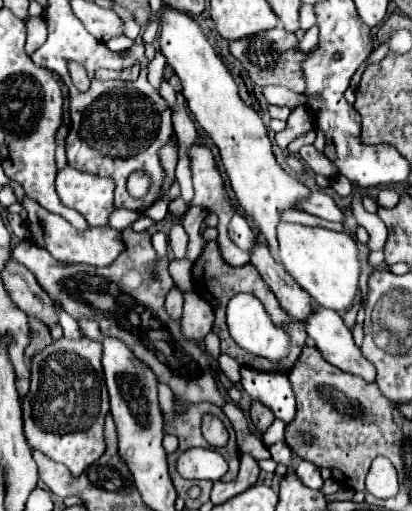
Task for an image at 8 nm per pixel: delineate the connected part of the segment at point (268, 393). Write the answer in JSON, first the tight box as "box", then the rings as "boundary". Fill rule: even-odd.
{"box":[241,367,295,423],"boundary":[[[241,367],[241,383],[249,397],[271,407],[277,419],[285,423],[293,419],[295,397],[287,381],[287,373],[263,373],[251,367]]]}

